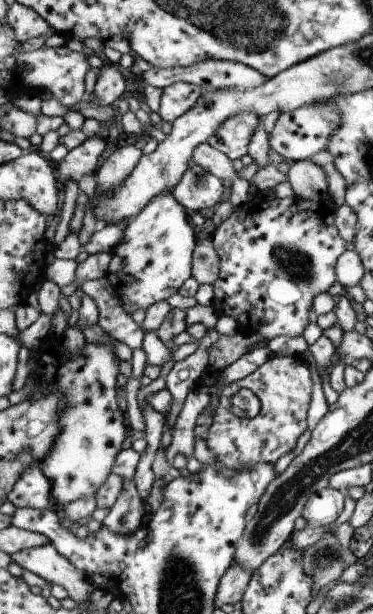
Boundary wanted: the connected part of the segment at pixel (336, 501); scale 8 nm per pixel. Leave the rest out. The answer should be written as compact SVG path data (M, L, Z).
M324 488L313 495L304 510L303 518L311 528L323 528L333 524L345 508L346 492Z

